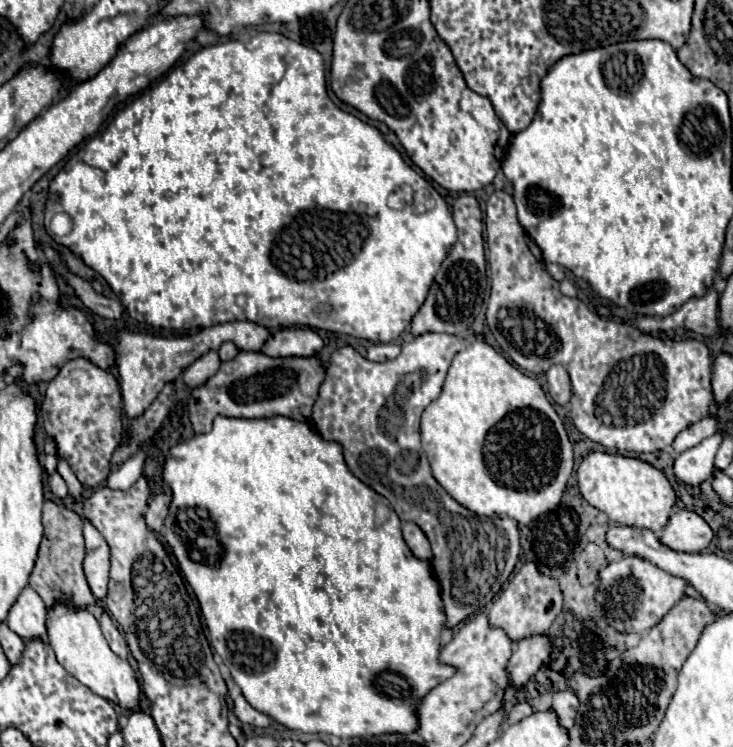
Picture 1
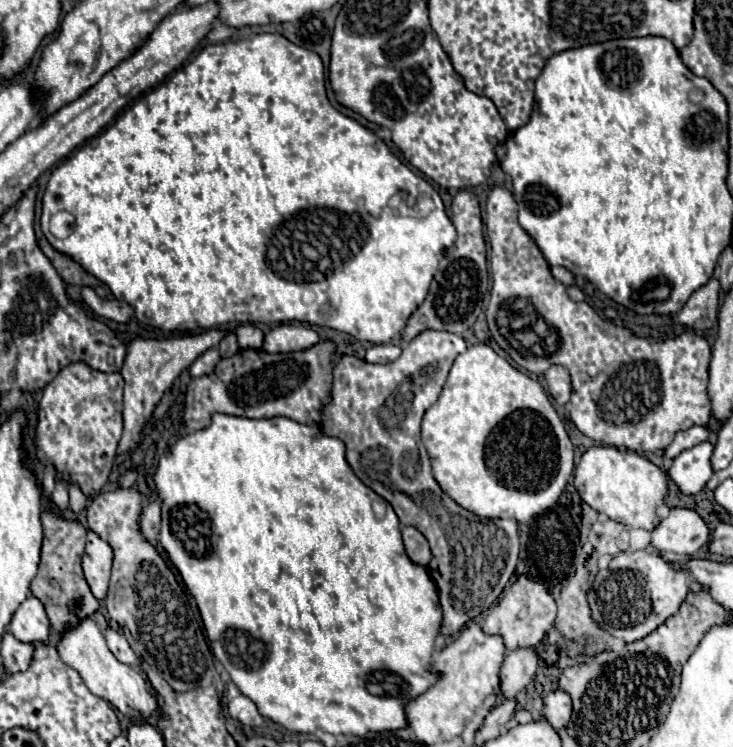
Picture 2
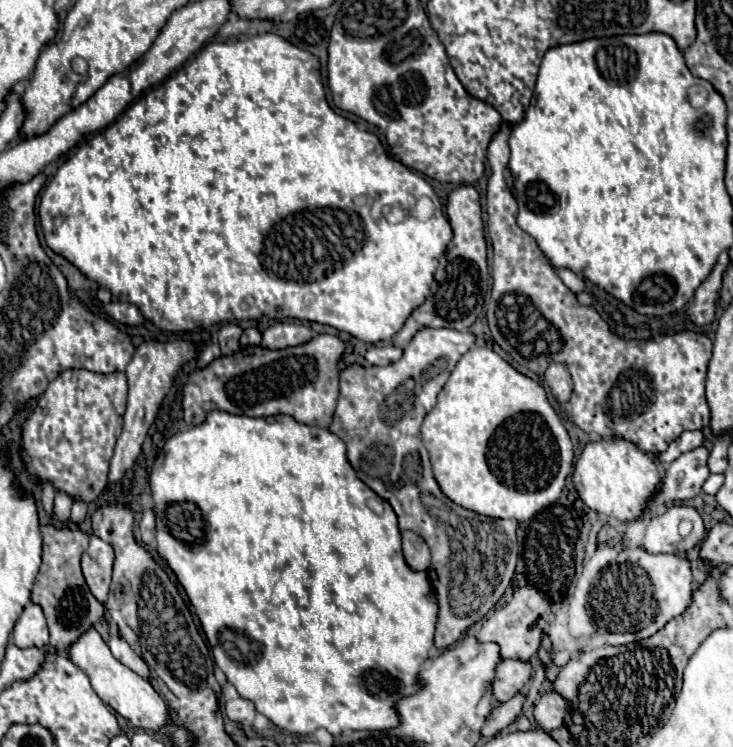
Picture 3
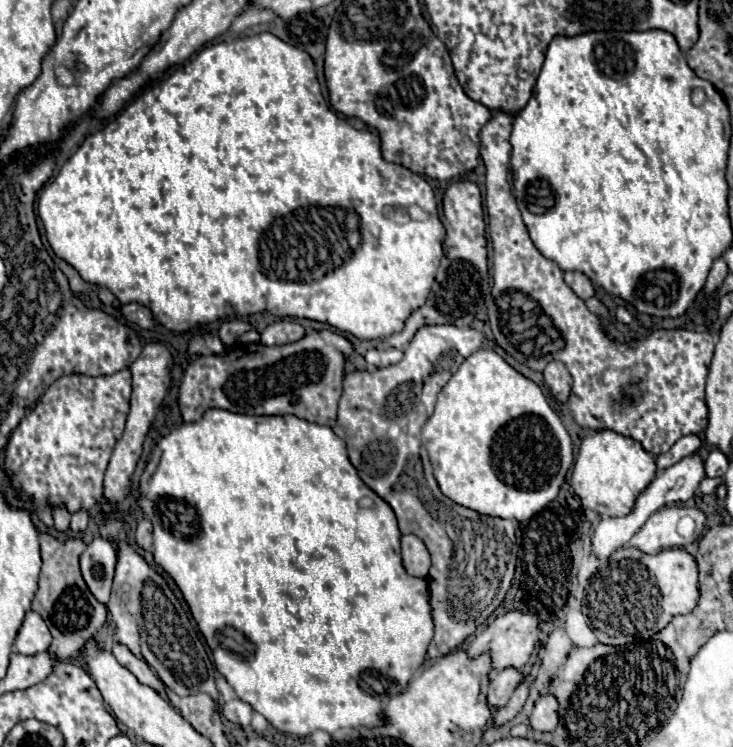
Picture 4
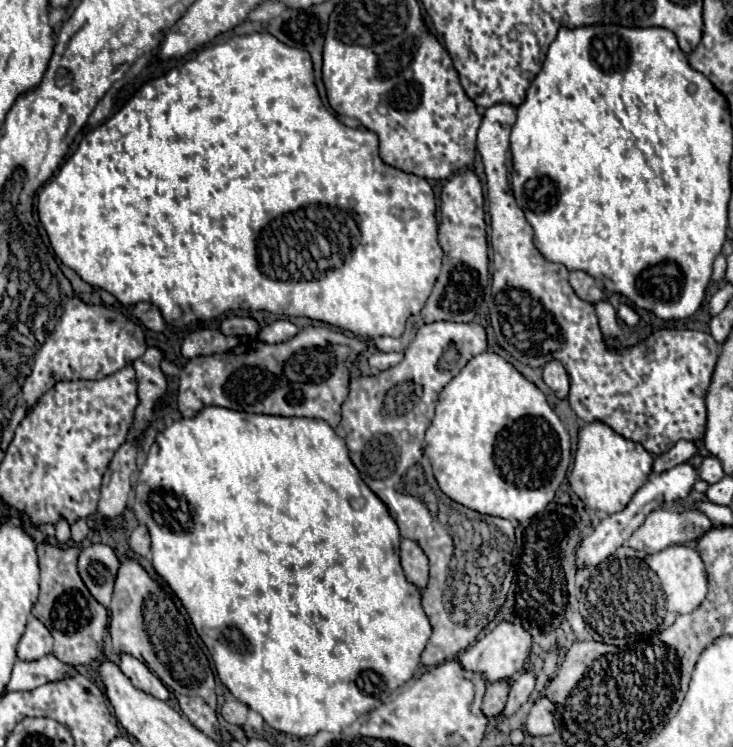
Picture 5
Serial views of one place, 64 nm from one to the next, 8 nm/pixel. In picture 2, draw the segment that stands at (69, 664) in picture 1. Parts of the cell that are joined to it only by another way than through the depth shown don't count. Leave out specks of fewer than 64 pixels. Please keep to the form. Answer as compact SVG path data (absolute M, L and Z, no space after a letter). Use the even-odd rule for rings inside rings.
M84 618L84 620L80 620L80 624L64 628L56 636L56 650L62 658L62 662L80 674L80 678L84 680L84 684L88 686L88 690L92 694L108 700L122 714L126 714L134 720L148 720L150 714L154 714L158 710L158 702L150 694L150 688L148 688L144 676L138 670L130 668L128 664L122 664L120 660L116 660L116 656L106 646L104 634L100 632L100 628L96 626L96 622L92 618Z

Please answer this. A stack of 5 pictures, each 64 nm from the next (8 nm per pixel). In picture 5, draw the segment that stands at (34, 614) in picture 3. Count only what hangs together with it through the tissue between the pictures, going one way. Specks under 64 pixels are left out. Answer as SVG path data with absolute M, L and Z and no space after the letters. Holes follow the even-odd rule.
M34 616L28 618L26 630L18 642L16 652L18 652L18 658L22 660L38 660L52 652L52 636L48 628Z

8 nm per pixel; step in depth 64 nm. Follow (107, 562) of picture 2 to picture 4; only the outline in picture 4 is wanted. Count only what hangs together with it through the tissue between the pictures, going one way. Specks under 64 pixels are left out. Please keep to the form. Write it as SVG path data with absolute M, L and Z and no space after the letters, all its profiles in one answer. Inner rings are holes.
M94 538L88 544L86 552L80 556L82 576L84 576L90 592L102 604L106 604L108 596L110 596L114 566L116 566L116 550L114 550L112 542L102 540L102 538Z

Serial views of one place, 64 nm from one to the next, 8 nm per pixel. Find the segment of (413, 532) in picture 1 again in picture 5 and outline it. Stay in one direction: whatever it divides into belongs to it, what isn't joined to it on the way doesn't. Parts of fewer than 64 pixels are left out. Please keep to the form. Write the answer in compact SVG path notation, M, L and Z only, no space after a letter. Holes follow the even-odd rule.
M402 540L400 560L402 560L402 568L404 568L406 578L412 584L424 588L428 582L428 558L424 556L422 548L414 540Z

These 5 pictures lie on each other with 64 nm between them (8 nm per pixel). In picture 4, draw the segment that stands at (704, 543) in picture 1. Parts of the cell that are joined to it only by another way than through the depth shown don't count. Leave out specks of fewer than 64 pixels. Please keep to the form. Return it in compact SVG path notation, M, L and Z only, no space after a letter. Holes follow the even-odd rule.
M662 508L646 520L642 530L632 536L630 544L646 554L656 554L670 548L684 548L686 544L702 536L704 526L706 516L698 508ZM682 516L690 516L696 524L694 534L690 538L682 538L678 534L678 522Z

